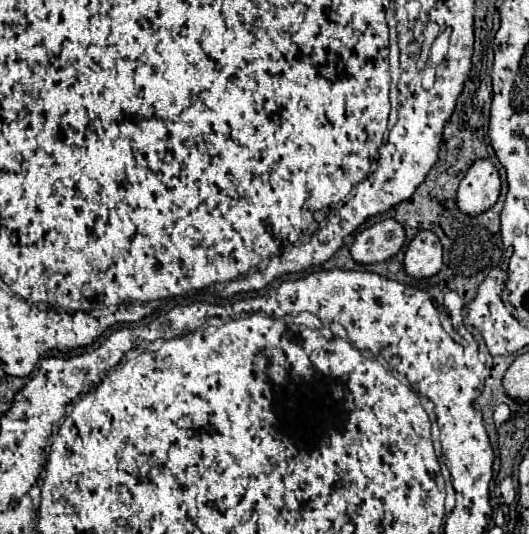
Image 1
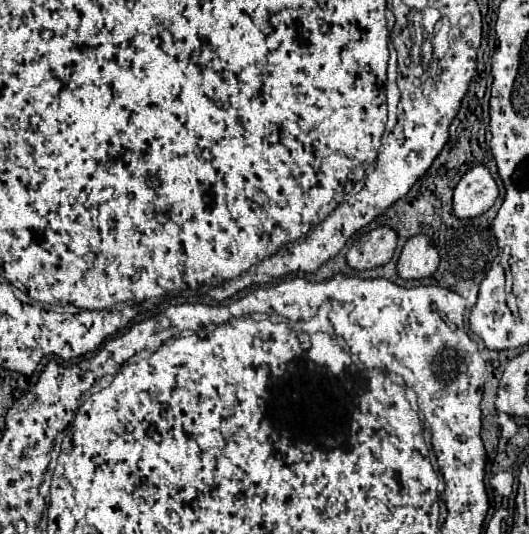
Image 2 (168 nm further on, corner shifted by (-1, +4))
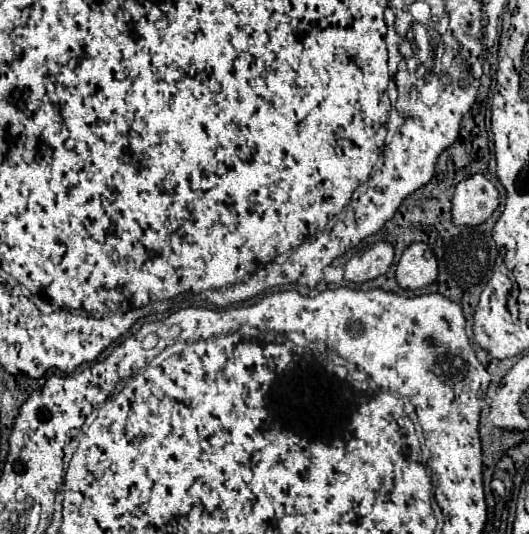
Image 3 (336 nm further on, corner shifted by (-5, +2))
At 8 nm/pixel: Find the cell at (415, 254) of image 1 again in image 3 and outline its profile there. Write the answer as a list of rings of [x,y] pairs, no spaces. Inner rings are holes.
[[[412,243],[402,253],[396,279],[404,289],[422,289],[434,283],[438,277],[438,263],[434,251],[426,243]]]

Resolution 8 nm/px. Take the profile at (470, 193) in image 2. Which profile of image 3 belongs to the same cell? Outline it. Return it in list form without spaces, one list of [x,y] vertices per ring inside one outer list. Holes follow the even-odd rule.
[[[482,173],[456,185],[452,199],[454,225],[480,225],[498,209],[498,191]]]

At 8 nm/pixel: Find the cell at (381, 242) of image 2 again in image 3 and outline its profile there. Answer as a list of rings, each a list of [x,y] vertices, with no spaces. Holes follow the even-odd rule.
[[[378,241],[364,253],[352,255],[344,267],[344,279],[352,283],[364,283],[384,275],[394,261],[394,247],[388,241]]]

